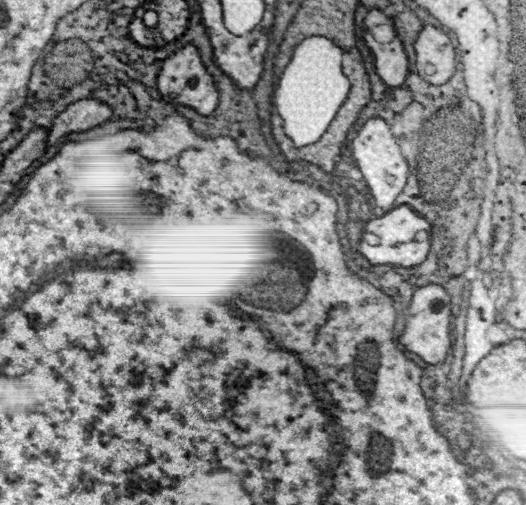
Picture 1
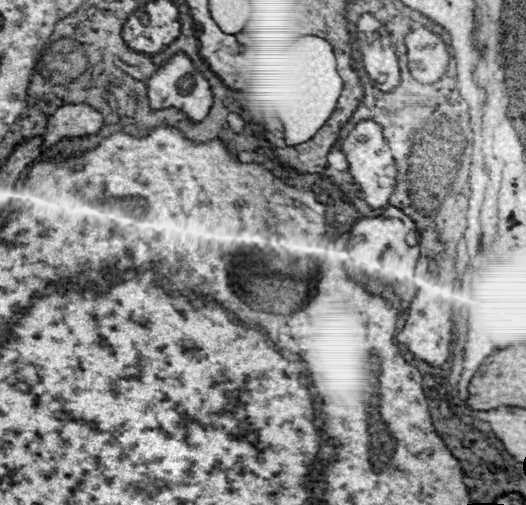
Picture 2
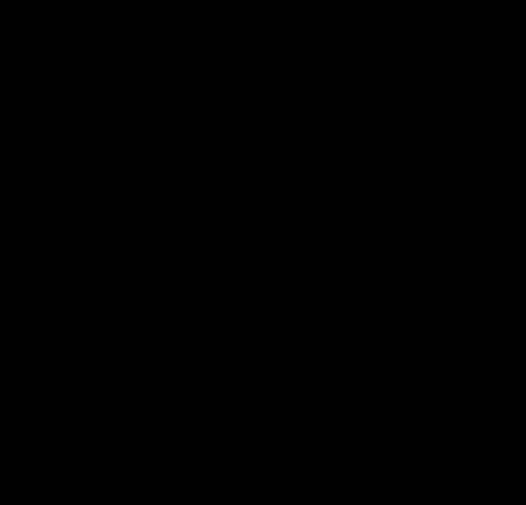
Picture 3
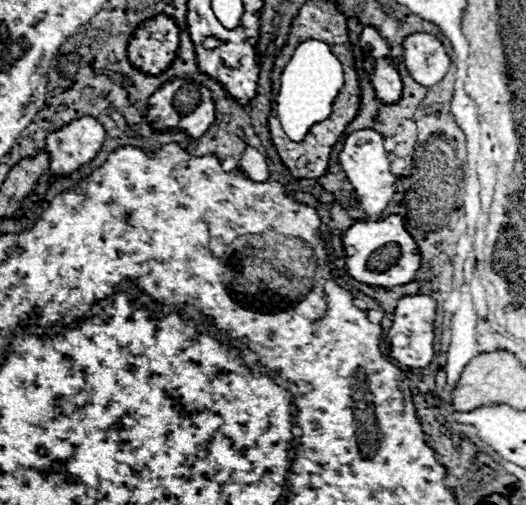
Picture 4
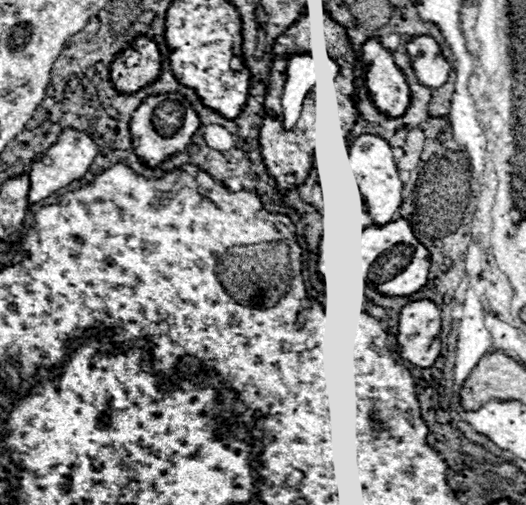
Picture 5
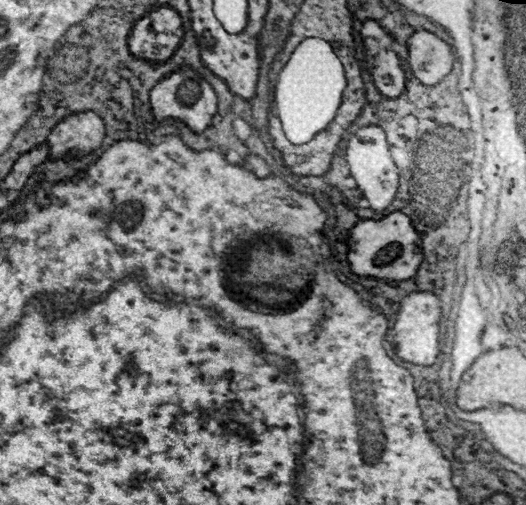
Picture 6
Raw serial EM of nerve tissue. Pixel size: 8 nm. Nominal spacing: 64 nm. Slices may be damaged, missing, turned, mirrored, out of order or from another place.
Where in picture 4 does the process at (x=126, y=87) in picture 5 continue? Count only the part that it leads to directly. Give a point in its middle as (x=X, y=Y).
(x=156, y=43)

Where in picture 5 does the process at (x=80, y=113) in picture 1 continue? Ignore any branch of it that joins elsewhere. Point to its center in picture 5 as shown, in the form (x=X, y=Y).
(x=69, y=160)

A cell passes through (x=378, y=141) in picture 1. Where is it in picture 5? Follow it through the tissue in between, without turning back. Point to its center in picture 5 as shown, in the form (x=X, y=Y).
(x=371, y=164)

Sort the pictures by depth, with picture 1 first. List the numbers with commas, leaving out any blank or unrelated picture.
1, 2, 6, 4, 5

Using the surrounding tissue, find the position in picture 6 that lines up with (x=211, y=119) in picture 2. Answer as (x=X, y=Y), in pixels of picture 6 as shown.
(x=217, y=120)

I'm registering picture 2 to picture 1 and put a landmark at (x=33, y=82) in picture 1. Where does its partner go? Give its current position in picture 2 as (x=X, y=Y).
(x=27, y=81)

